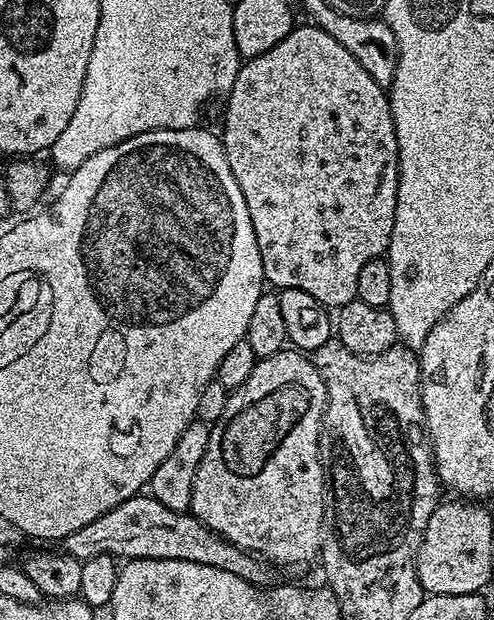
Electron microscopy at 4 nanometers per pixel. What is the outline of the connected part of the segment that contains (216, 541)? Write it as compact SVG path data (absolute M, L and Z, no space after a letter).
M147 492L137 493L129 500L117 504L117 508L105 512L105 516L97 516L93 524L77 528L77 532L62 539L61 546L67 554L80 560L102 554L109 554L116 560L189 560L193 564L209 564L213 568L233 572L233 576L241 576L241 580L252 582L260 588L276 581L276 567L267 559L260 558L249 550L237 548L232 542L201 524L201 520L197 520L194 514L165 508L165 504L161 504Z

